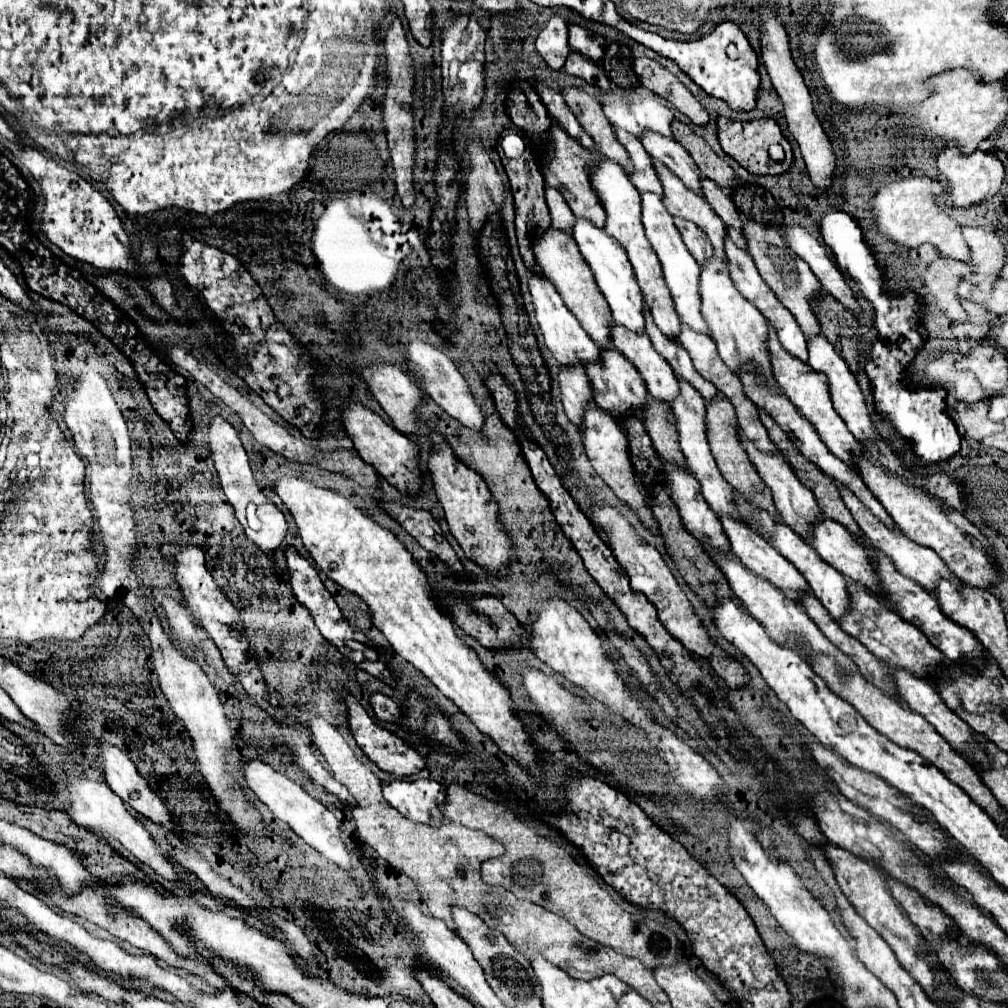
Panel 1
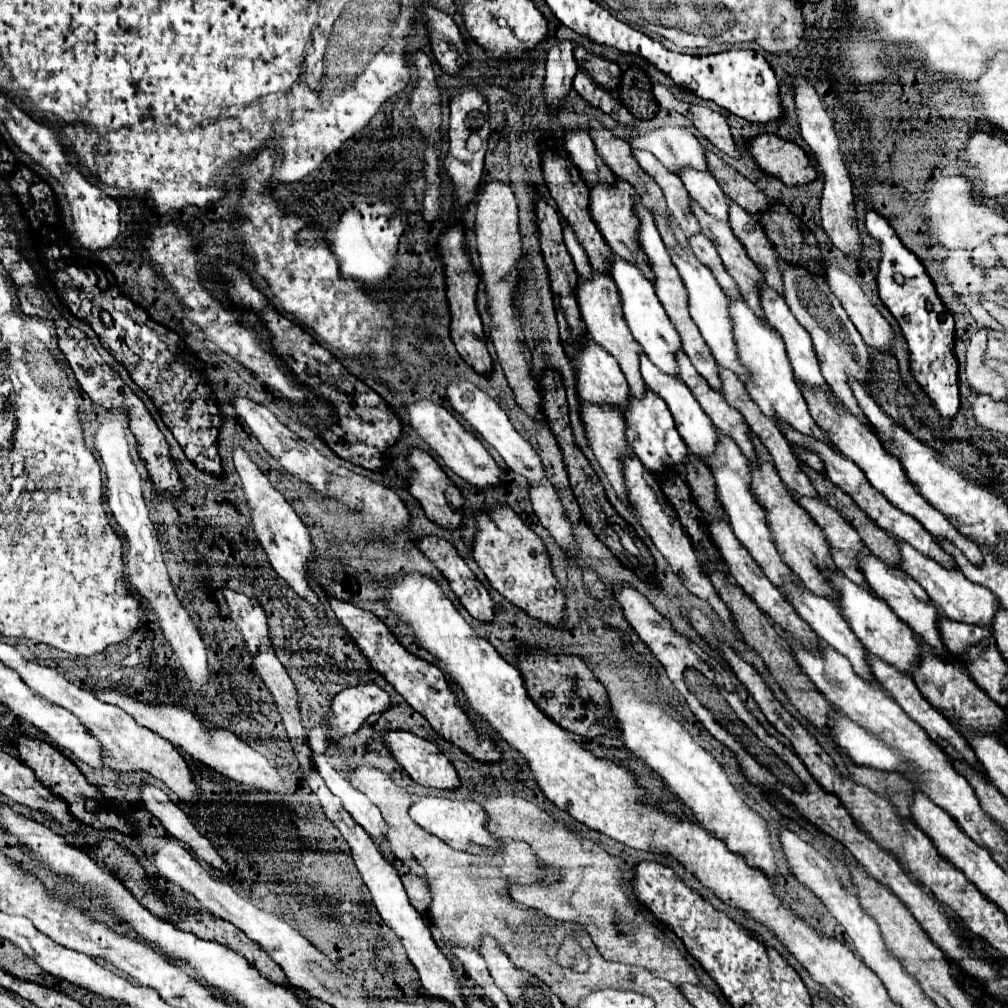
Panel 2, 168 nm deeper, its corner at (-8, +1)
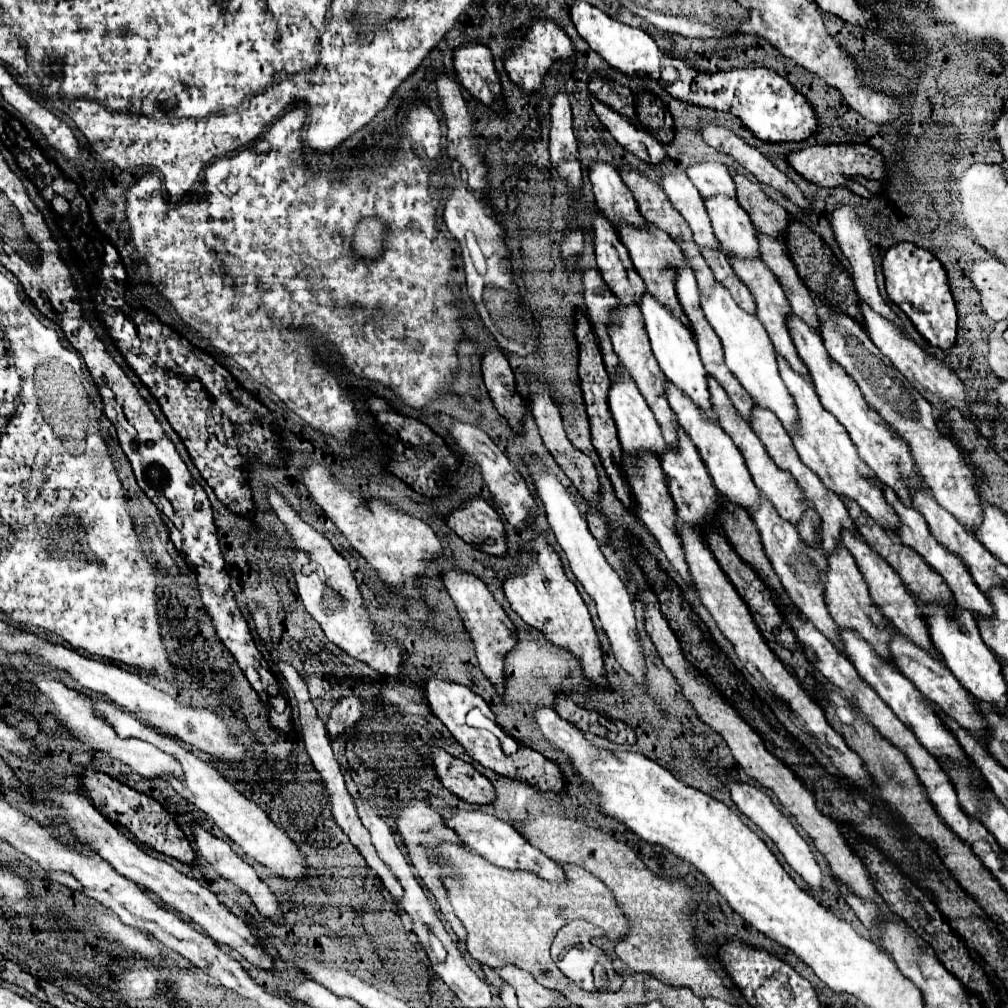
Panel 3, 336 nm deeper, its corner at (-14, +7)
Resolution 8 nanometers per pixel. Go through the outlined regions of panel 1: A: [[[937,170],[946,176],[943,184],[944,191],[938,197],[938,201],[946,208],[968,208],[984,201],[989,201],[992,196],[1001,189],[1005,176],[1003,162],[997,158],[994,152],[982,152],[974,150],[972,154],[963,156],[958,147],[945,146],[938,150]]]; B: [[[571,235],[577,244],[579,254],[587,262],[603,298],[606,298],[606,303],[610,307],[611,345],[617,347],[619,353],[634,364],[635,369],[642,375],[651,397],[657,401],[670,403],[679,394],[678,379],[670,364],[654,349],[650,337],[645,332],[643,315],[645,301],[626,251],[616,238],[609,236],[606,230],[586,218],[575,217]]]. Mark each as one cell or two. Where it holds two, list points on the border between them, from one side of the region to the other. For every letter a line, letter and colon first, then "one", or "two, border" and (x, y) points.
A: one
B: two, border (612, 321), (636, 332), (644, 332)

